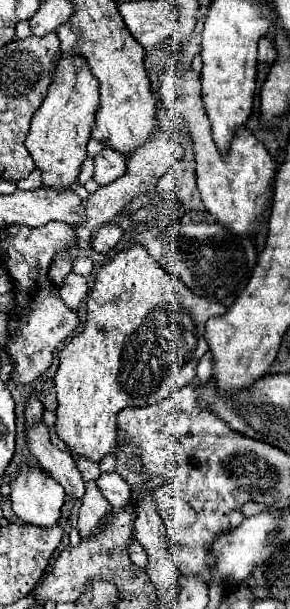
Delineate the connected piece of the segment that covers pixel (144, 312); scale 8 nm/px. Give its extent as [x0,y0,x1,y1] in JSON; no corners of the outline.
[55,243,227,461]

